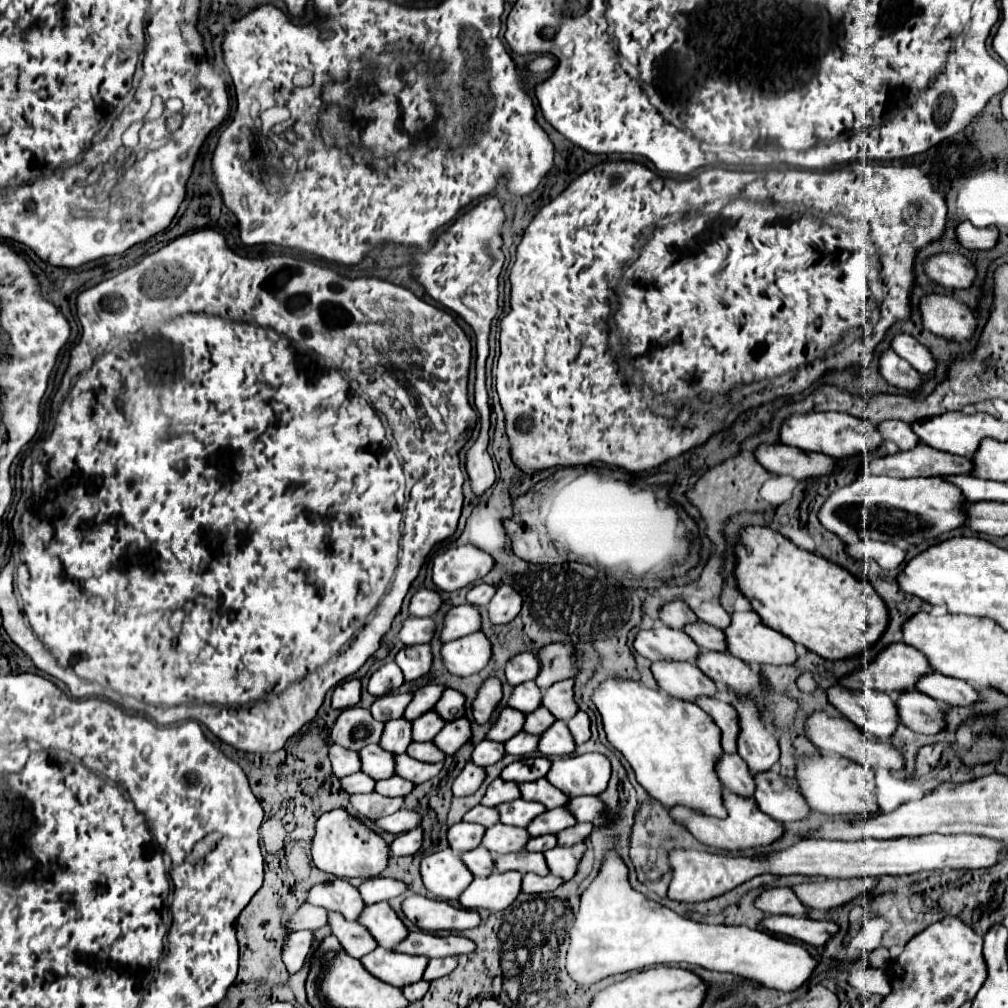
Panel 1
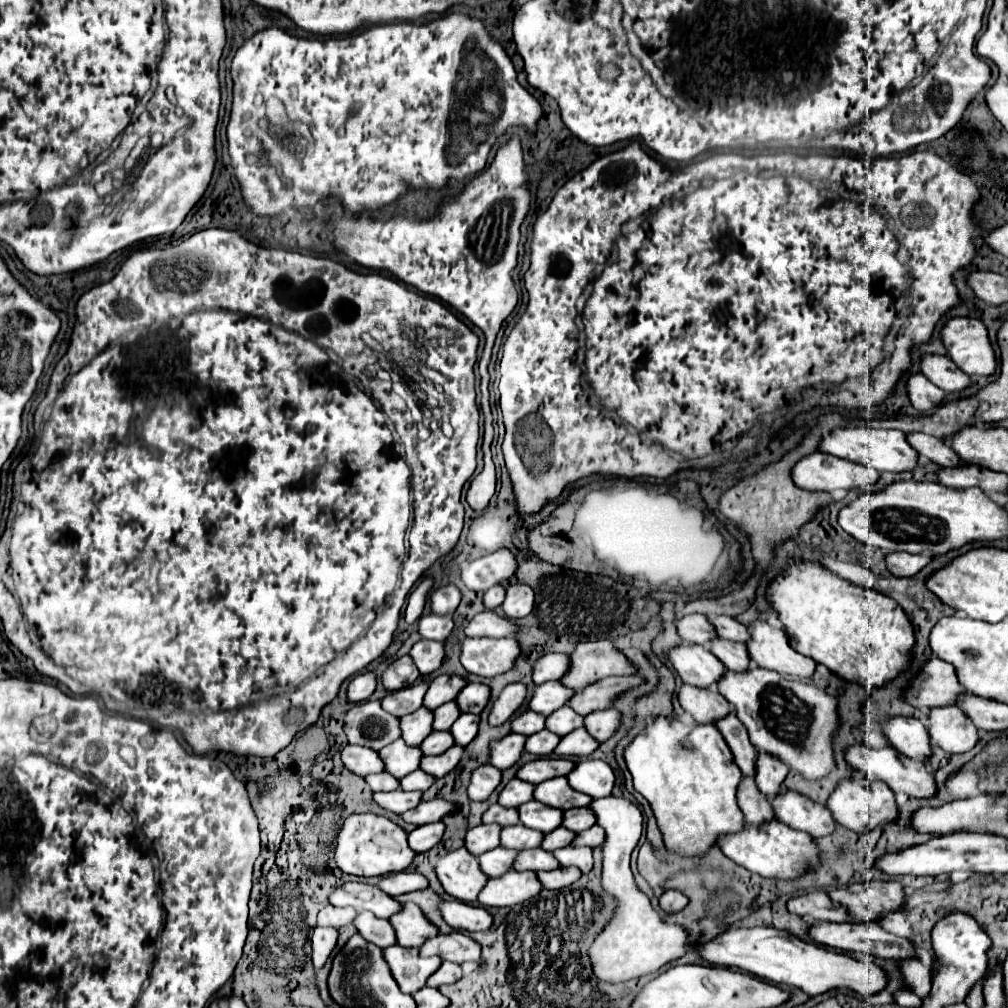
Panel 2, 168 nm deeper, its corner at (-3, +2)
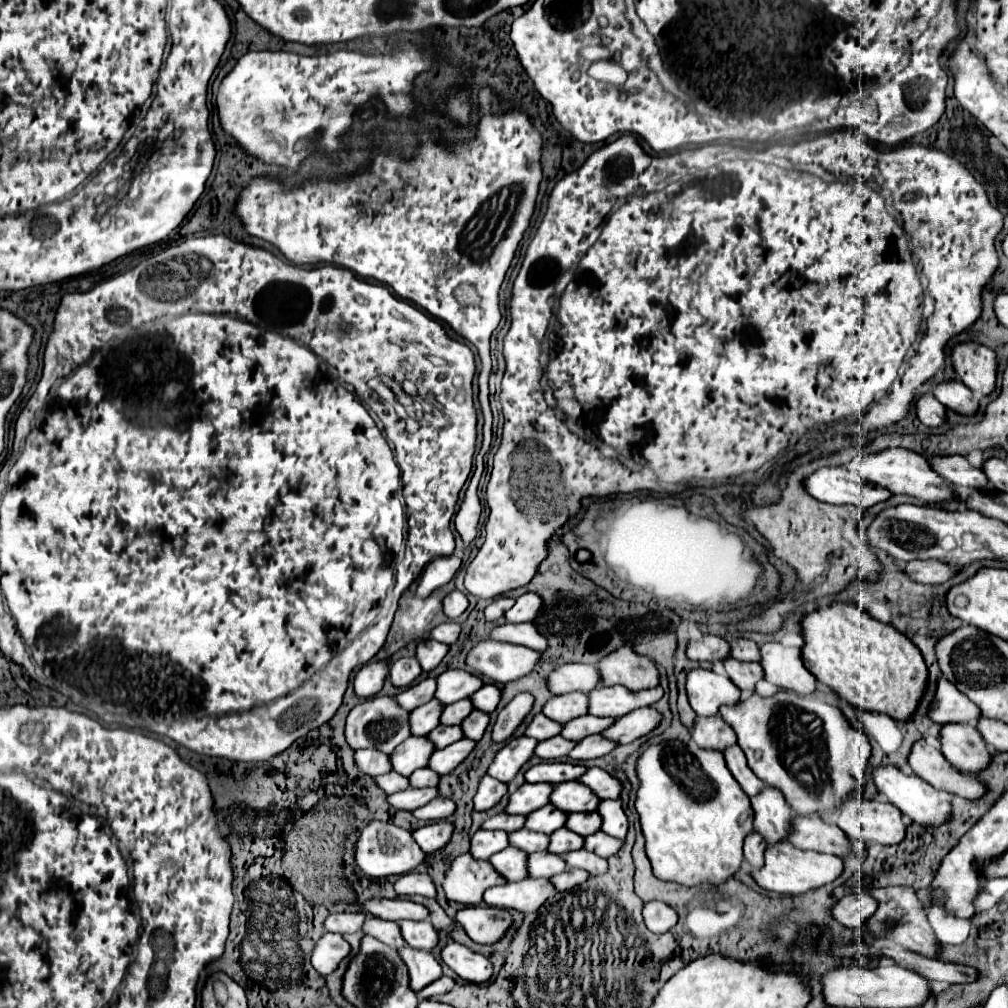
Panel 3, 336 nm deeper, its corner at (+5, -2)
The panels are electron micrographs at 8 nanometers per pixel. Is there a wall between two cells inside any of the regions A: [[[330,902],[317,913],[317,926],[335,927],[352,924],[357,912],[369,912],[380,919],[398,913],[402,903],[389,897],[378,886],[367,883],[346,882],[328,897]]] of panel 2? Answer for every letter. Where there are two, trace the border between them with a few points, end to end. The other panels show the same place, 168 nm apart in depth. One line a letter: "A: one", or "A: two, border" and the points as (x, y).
A: two, border (328, 904), (341, 907), (349, 906), (357, 911)

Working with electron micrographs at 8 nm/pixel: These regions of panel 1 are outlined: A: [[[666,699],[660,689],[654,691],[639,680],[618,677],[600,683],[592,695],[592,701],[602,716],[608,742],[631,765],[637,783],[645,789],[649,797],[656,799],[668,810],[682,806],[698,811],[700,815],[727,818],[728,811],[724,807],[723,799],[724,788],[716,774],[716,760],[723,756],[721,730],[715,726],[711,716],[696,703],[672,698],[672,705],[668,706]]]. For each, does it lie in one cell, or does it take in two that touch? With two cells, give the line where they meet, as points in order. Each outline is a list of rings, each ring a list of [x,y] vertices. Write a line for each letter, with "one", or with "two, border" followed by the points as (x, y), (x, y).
A: one

